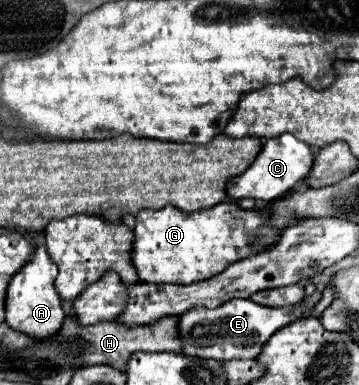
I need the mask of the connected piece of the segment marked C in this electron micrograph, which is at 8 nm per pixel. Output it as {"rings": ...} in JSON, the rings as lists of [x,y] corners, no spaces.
{"rings":[[[282,134],[278,138],[266,140],[262,152],[256,156],[252,166],[228,182],[226,192],[230,198],[254,198],[258,202],[272,202],[280,196],[286,196],[294,190],[298,182],[302,182],[314,166],[314,152],[310,144],[294,138],[292,134]]]}

